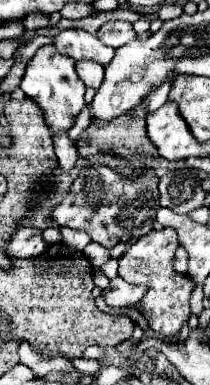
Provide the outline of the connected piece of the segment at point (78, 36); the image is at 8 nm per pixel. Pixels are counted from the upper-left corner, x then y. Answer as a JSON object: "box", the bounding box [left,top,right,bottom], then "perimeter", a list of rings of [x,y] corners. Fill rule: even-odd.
{"box":[63,29,113,65],"perimeter":[[[65,29],[63,31],[63,41],[67,41],[67,55],[71,55],[75,61],[81,59],[91,59],[101,65],[107,65],[113,59],[113,49],[103,45],[97,37],[89,35],[87,31],[81,29]]]}

